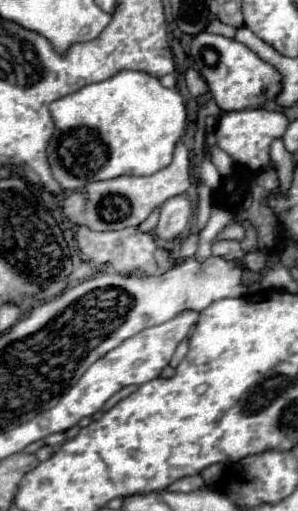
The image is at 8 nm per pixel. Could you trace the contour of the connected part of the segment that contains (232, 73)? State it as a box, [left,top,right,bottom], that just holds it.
[190,31,282,111]

